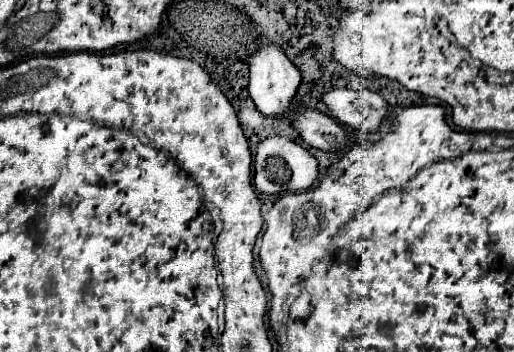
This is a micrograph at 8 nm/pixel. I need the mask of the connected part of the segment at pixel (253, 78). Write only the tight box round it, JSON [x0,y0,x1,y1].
[248,43,300,117]

